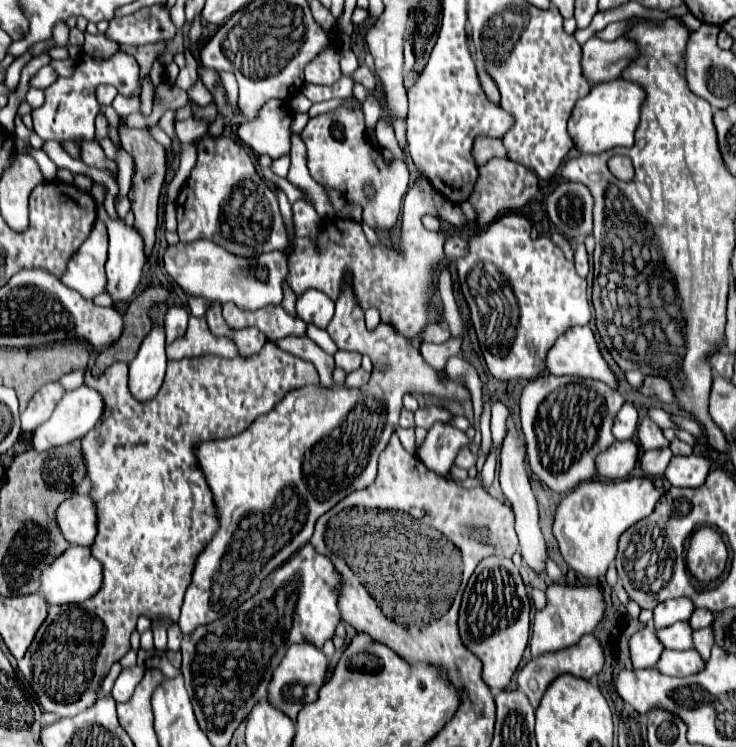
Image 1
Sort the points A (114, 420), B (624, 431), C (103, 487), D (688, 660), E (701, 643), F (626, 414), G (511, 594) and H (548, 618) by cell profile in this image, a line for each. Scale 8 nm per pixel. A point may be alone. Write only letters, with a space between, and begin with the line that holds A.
A C
B F
D
E
G
H

